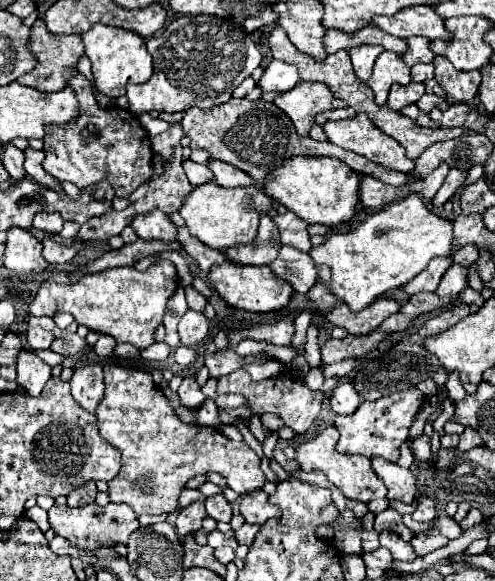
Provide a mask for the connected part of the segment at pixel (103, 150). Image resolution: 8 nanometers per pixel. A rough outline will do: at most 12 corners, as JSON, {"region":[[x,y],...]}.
{"region":[[67,86],[79,116],[47,126],[43,168],[129,196],[151,178],[139,118]]}

